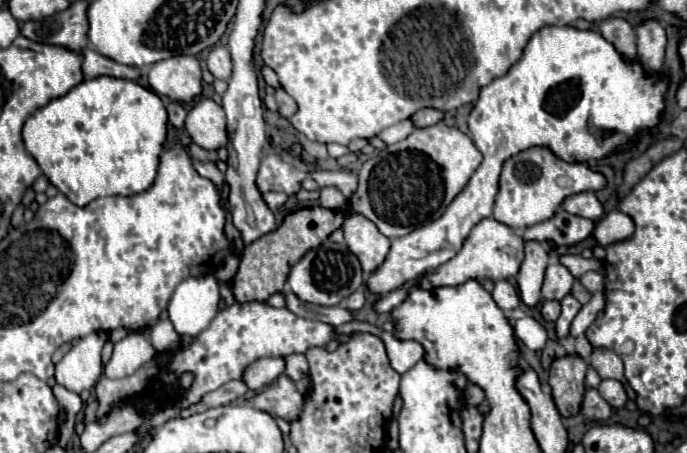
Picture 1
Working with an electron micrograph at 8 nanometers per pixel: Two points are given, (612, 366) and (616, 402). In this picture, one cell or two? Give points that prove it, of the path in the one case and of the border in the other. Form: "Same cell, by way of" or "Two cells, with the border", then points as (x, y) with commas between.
Two cells, with the border (602, 380), (611, 379), (622, 382), (627, 392), (628, 400), (630, 403)

